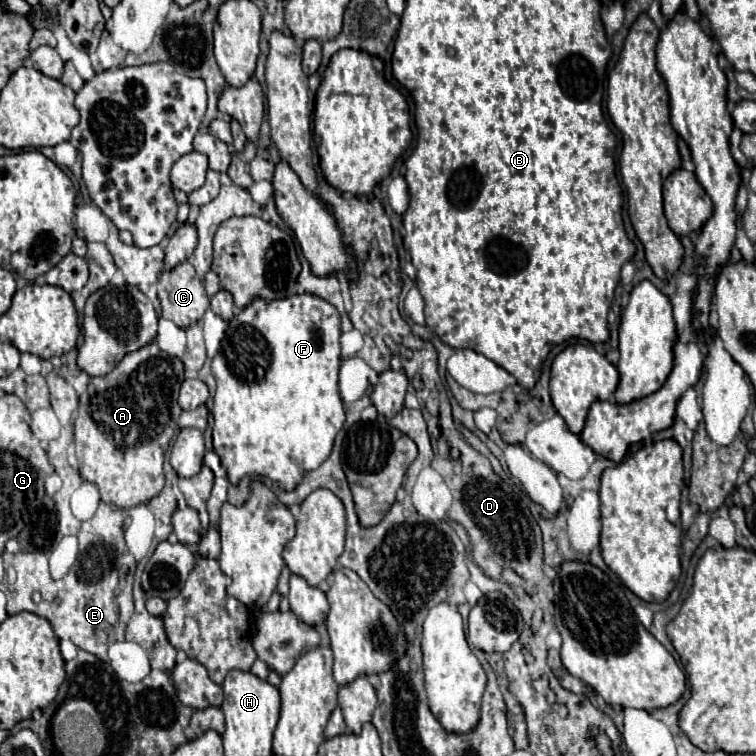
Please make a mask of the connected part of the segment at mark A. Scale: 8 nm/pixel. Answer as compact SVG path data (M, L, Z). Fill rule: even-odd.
M152 341L152 345L138 349L136 353L128 353L128 357L124 357L120 365L116 365L116 369L106 377L90 379L86 393L80 395L80 405L74 421L78 469L84 481L90 481L98 487L104 503L116 505L118 509L132 509L136 505L148 503L162 491L164 453L174 435L176 419L182 413L178 405L180 381L184 381L182 361L160 351L156 341Z

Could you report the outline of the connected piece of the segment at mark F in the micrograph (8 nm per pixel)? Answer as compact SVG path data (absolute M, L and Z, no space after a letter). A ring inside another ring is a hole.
M312 293L290 295L290 297L274 299L274 301L254 297L252 303L246 305L242 311L238 311L228 325L230 325L230 335L226 337L228 339L226 349L220 351L212 359L212 373L214 373L216 385L218 385L216 393L214 393L214 409L212 409L212 417L214 417L214 431L212 431L214 451L220 455L224 467L228 471L228 479L232 483L238 483L244 475L256 473L256 475L264 475L264 477L270 477L270 479L278 481L286 491L294 489L300 483L300 477L306 471L320 467L322 461L330 455L332 445L334 445L334 437L342 429L344 419L346 419L344 403L342 403L342 397L340 397L340 391L338 391L338 367L340 367L340 361L342 361L340 341L338 341L340 339L340 315L332 305L328 305L328 301L324 301L322 297L312 295Z

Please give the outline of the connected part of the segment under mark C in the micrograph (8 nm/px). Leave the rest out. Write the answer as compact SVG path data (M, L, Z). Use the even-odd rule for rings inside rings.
M188 261L160 273L158 299L162 303L162 315L178 327L194 325L210 305L204 283Z

